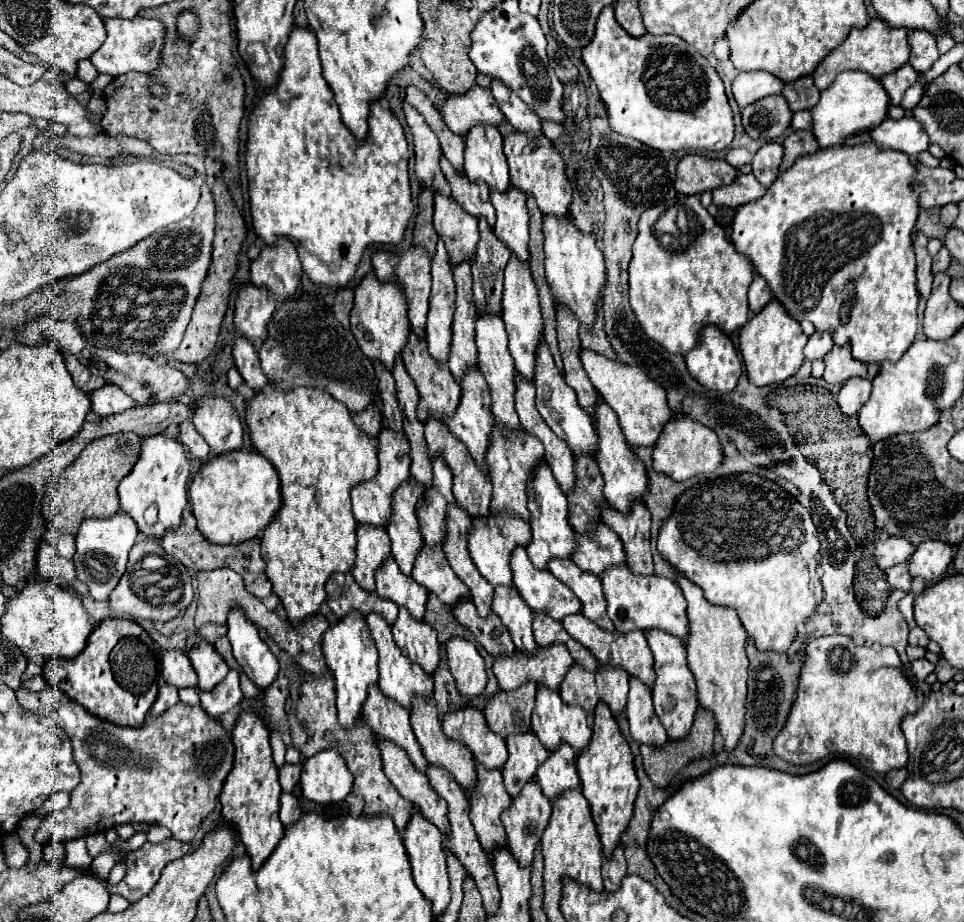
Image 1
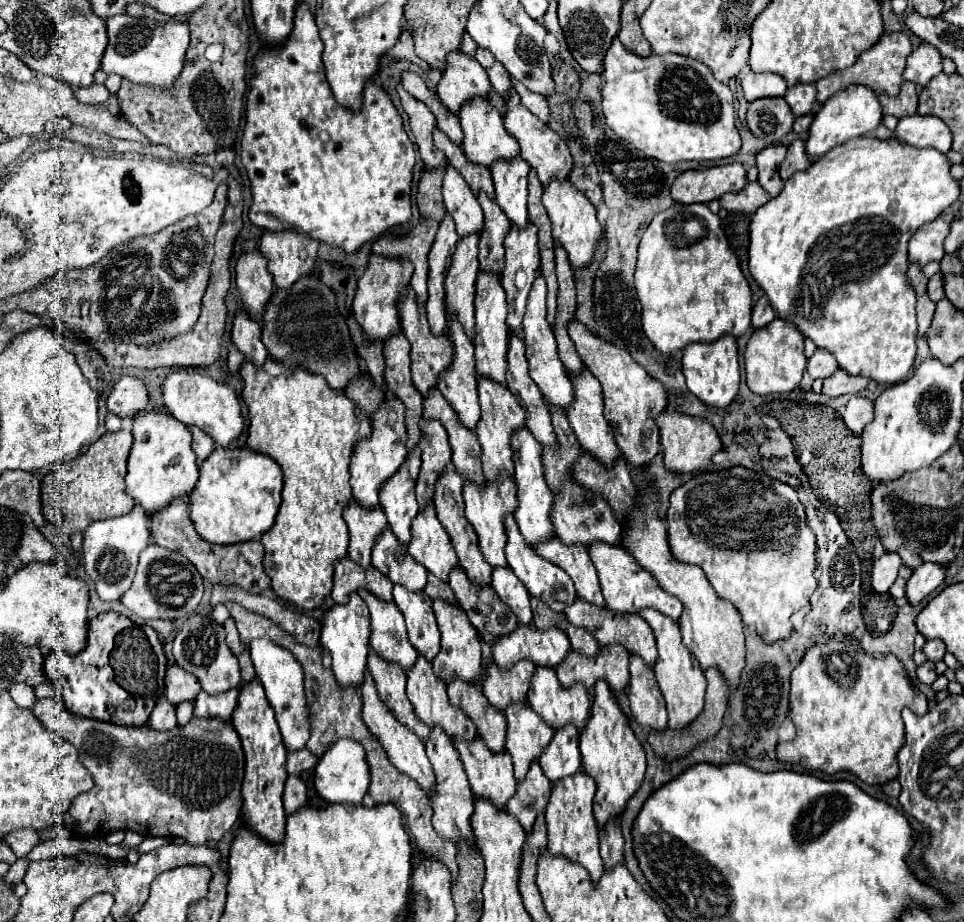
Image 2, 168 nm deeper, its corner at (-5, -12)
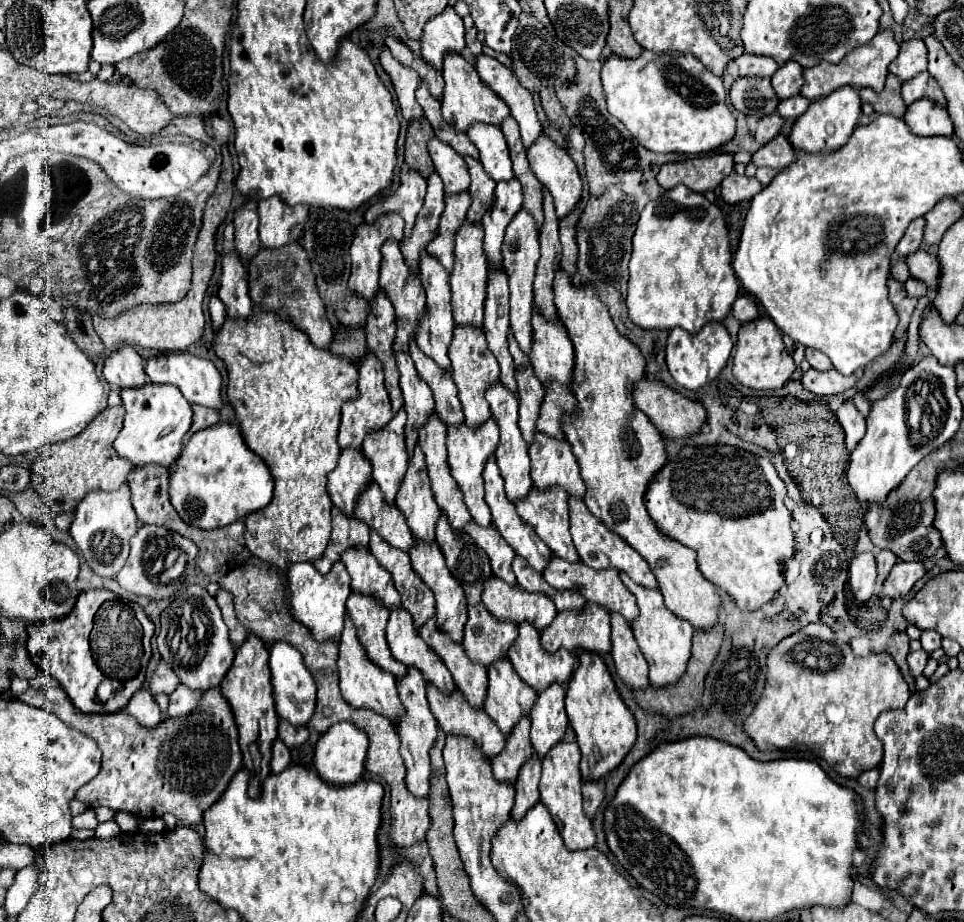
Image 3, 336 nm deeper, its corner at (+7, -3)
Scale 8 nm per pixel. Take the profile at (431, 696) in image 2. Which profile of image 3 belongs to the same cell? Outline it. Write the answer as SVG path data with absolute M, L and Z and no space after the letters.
M400 607L398 611L392 611L386 627L386 637L396 661L404 663L406 667L416 667L428 683L432 683L434 687L440 687L440 691L444 693L456 691L450 671L420 639L418 631L412 625L412 617L404 607Z

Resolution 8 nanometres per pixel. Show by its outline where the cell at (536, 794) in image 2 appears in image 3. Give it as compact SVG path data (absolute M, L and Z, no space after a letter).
M530 717L520 719L520 723L510 733L504 751L492 759L492 771L496 775L496 781L514 785L516 775L520 775L520 767L532 759L534 749L530 745Z

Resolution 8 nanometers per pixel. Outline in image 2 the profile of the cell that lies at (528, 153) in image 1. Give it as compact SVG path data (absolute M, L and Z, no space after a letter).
M512 88L510 98L506 100L506 114L504 114L504 126L506 130L520 142L520 156L538 172L538 178L542 182L542 186L548 186L550 178L556 176L560 180L566 180L572 168L572 156L570 150L566 146L566 142L550 128L546 126L540 118L536 118L526 106L522 106L518 92Z

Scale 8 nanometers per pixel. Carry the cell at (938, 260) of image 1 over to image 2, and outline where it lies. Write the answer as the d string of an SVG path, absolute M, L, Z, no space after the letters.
M942 272L932 276L928 280L928 296L932 302L938 302L944 296L944 286L942 286Z

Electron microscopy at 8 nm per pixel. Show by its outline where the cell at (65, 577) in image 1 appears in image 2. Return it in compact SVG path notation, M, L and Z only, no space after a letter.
M24 526L22 536L16 548L16 556L22 560L22 564L28 562L54 562L56 560L56 550L54 546L40 534L38 528L34 526Z

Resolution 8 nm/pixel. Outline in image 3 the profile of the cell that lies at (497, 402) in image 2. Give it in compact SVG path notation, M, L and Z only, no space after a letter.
M456 327L454 341L448 349L448 357L452 361L452 379L458 387L458 397L464 407L466 425L472 429L482 427L490 419L490 409L488 409L488 401L484 399L484 395L492 383L500 381L500 367L496 363L496 357L490 353L486 345L484 331L472 329L472 327Z

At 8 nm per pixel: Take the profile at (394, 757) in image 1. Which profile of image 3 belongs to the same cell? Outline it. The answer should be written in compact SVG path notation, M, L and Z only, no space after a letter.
M350 617L346 619L342 637L340 637L340 657L338 657L338 671L340 671L340 691L342 697L356 709L370 709L380 715L384 715L392 725L400 723L400 715L404 715L404 707L400 707L398 699L398 687L390 673L376 667L364 653L362 645L358 643L356 629L350 623Z

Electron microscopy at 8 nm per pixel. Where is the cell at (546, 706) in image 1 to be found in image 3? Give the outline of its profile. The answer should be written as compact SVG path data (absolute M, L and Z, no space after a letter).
M522 623L518 627L518 639L512 643L512 647L508 651L508 659L514 665L514 671L518 673L518 677L524 679L524 683L528 683L536 693L544 691L546 687L550 687L554 683L568 687L568 681L574 673L574 655L568 653L566 649L560 649L554 655L548 655L540 647L540 633L530 623Z

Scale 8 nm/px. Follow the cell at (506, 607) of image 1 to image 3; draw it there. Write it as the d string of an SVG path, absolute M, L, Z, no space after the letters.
M470 521L470 525L466 527L466 533L476 541L476 545L480 545L484 549L484 553L490 559L492 565L492 573L498 579L504 579L504 583L508 585L516 585L516 577L512 575L512 561L514 561L514 551L510 549L508 543L504 543L504 539L500 537L500 533L494 529L494 525L490 527L480 527L474 521Z

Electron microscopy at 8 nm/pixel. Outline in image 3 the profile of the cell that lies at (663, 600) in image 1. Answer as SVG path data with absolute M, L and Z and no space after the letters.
M572 499L568 501L570 505L570 535L574 539L574 547L582 559L584 565L592 567L592 569L608 569L608 567L614 567L618 573L626 573L632 581L640 583L642 587L648 587L648 589L658 589L658 583L656 583L656 577L654 573L650 571L648 563L644 559L640 559L640 555L630 549L618 535L614 535L612 531L608 531L590 511L588 507L578 501L578 499Z

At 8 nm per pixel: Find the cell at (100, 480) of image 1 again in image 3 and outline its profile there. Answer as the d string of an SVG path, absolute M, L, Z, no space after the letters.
M112 407L102 411L80 435L70 441L50 445L32 465L32 487L38 497L52 505L56 503L58 511L74 511L80 499L88 495L88 491L116 491L122 483L126 483L132 465L120 459L112 447L120 427L124 423L124 407Z

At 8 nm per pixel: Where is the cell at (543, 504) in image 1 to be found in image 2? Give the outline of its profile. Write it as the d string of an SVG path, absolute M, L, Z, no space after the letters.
M524 426L518 428L512 434L512 450L514 450L514 482L516 482L516 496L518 496L518 508L514 512L516 522L520 526L520 532L524 534L526 542L530 546L550 540L554 536L552 520L550 520L550 508L552 508L552 492L544 480L544 468L542 468L542 444L532 436L532 432Z

